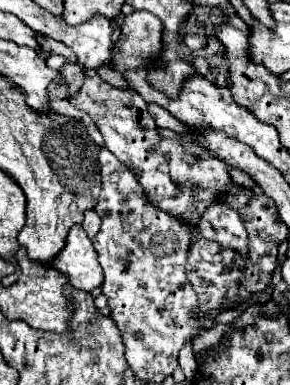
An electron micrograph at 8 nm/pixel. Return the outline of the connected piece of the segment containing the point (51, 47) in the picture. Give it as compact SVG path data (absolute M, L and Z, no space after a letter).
M37 34L37 42L39 42L39 46L41 46L41 50L45 54L59 54L59 56L67 58L67 62L71 62L71 64L77 62L75 52L71 52L71 48L67 48L65 44L59 44L59 42L55 42L55 40L47 38L47 36L41 36L41 34Z

